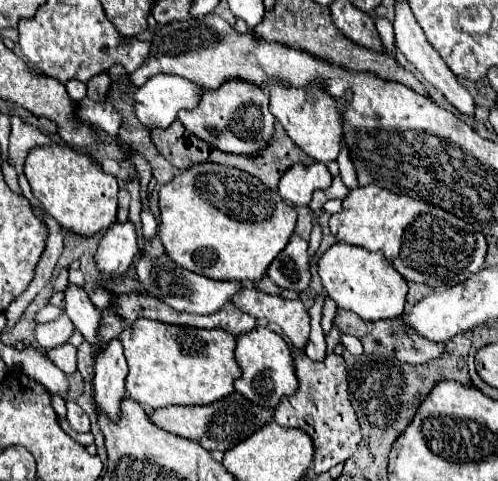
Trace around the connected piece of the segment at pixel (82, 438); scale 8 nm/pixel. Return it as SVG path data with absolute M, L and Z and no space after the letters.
M60 419L60 427L64 429L64 433L68 433L74 441L78 441L80 445L90 445L90 443L94 443L94 435L92 433L76 433L70 425L68 425L68 421L66 419Z

